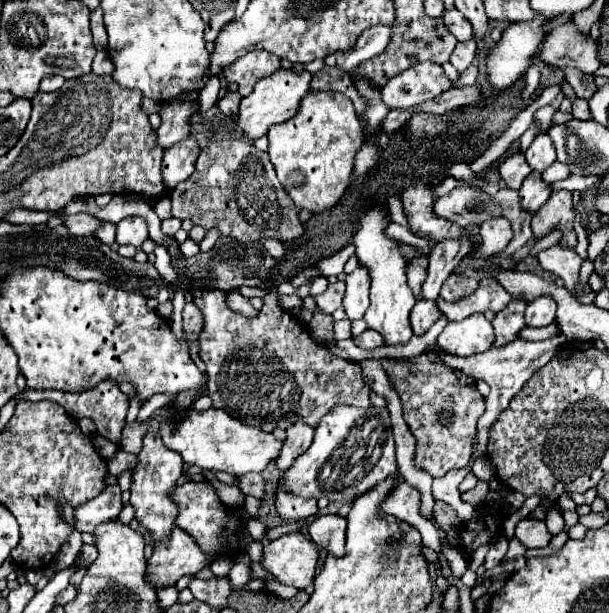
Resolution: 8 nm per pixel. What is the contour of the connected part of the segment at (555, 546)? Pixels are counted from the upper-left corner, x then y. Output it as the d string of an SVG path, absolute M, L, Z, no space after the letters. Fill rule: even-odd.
M562 531L553 536L550 544L547 547L540 549L527 549L525 552L525 558L528 559L532 556L549 556L558 551L568 539L568 533L566 531Z

